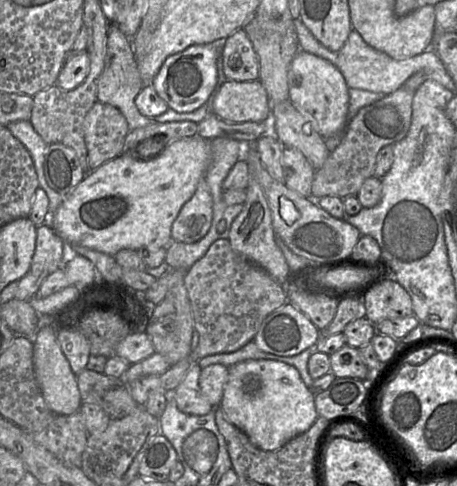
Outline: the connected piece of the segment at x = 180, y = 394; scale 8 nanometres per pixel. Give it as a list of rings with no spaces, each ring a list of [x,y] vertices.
[[[198,364],[193,365],[171,394],[178,409],[189,415],[206,415],[214,409],[214,406],[201,393],[199,386],[201,371]]]

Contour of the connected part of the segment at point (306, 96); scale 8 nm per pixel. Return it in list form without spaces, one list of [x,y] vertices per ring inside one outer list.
[[[300,50],[289,68],[288,87],[290,101],[314,123],[324,139],[344,130],[349,107],[349,87],[331,62]]]

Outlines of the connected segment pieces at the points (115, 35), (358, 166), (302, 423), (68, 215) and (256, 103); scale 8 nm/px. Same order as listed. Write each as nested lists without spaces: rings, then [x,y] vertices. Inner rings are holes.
[[[110,23],[104,68],[97,84],[97,101],[116,107],[126,118],[130,131],[146,127],[156,122],[153,118],[143,116],[136,107],[135,99],[143,86],[130,38],[121,32],[116,24]]]
[[[403,87],[385,95],[380,100],[361,108],[346,125],[346,133],[340,144],[329,154],[321,168],[315,170],[311,198],[325,196],[344,199],[356,196],[364,181],[373,177],[379,151],[401,141],[408,133],[412,118],[412,100],[415,90]]]
[[[248,359],[229,368],[220,407],[227,420],[265,451],[276,451],[306,432],[316,421],[315,394],[292,365],[264,359]]]
[[[197,134],[191,137],[184,137],[175,140],[170,145],[168,145],[162,152],[160,152],[155,158],[150,159],[148,161],[141,161],[131,157],[130,155],[120,154],[118,157],[104,163],[94,171],[87,172],[85,178],[68,195],[63,195],[63,201],[50,217],[50,221],[47,221],[44,224],[50,224],[50,226],[55,230],[55,232],[67,245],[84,246],[112,256],[114,256],[121,249],[132,249],[137,251],[140,248],[166,248],[172,241],[171,229],[174,220],[176,219],[183,205],[195,193],[200,180],[205,178],[206,171],[211,163],[211,160],[212,152],[210,140],[204,139]]]
[[[227,80],[206,105],[211,113],[228,123],[270,123],[271,103],[260,80]]]

